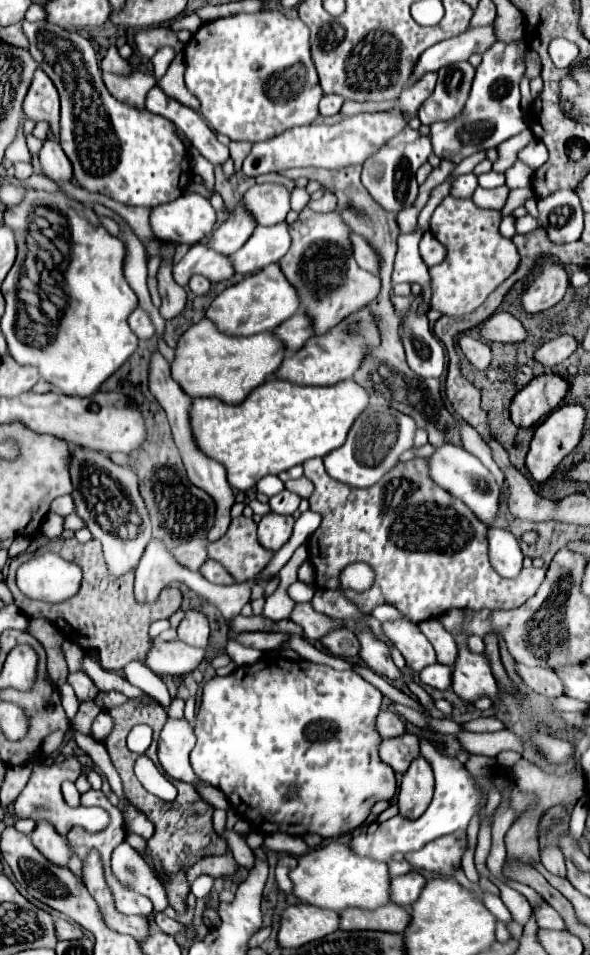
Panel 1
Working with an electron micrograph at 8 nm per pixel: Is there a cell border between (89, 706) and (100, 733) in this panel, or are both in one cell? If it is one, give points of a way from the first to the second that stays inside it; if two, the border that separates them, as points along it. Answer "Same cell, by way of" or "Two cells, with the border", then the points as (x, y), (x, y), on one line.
Two cells, with the border (89, 736), (92, 723), (94, 722), (94, 719), (100, 714), (101, 710)

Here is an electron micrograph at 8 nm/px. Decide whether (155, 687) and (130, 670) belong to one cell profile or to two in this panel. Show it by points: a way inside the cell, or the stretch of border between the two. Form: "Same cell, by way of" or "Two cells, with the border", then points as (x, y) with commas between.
Same cell, by way of (143, 678)

